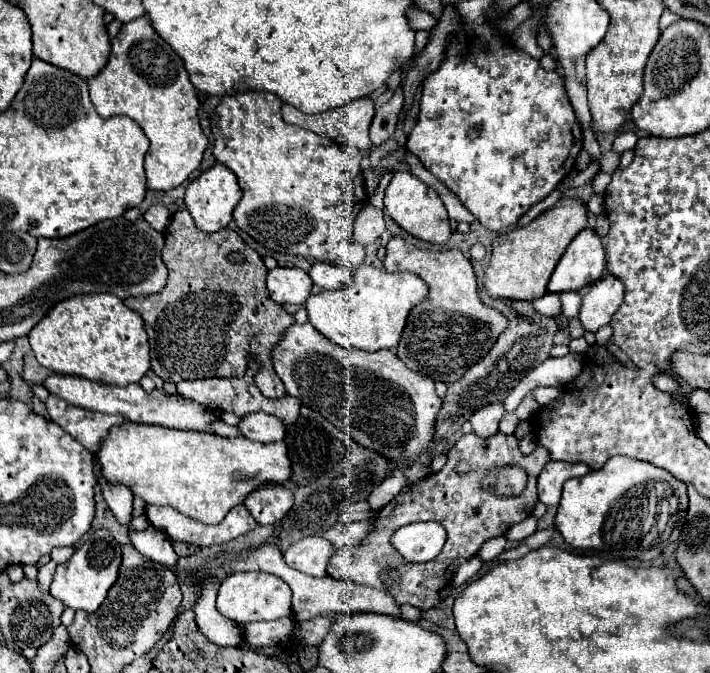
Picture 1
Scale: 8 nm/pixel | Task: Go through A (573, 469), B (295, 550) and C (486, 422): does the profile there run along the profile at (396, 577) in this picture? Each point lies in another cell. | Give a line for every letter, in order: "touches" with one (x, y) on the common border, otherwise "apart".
A: touches (537, 478)
B: touches (328, 561)
C: touches (484, 437)

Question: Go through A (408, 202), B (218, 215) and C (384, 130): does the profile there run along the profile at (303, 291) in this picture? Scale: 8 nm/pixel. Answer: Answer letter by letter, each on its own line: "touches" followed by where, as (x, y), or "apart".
A: apart
B: apart
C: apart

